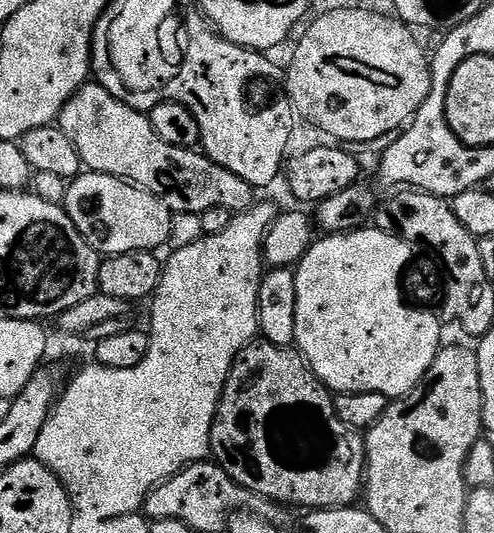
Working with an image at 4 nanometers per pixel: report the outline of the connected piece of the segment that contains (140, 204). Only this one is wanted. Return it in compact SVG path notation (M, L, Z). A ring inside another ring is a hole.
M89 170L69 181L64 207L76 230L80 230L82 237L103 257L154 252L174 228L175 217L160 198L126 180Z

